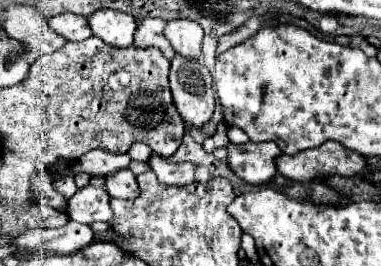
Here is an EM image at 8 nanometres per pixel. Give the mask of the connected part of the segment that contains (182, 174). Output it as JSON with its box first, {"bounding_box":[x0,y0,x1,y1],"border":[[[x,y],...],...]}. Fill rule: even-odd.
{"bounding_box":[148,155,194,187],"border":[[[150,155],[148,159],[148,167],[154,171],[154,175],[158,177],[158,181],[162,185],[170,185],[170,187],[182,187],[194,181],[194,169],[190,167],[190,163],[170,163],[158,155]]]}

